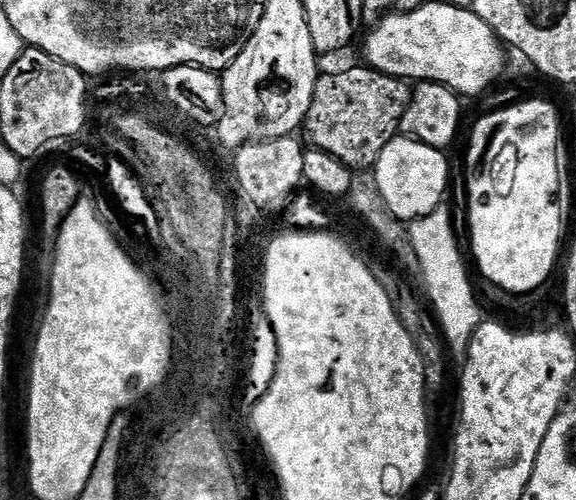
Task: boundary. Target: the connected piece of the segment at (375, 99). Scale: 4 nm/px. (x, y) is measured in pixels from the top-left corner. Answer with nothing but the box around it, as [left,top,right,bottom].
[304,65,412,169]

